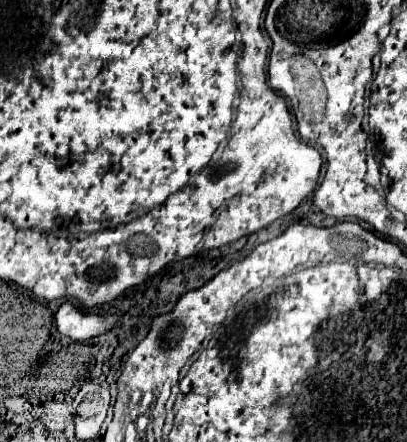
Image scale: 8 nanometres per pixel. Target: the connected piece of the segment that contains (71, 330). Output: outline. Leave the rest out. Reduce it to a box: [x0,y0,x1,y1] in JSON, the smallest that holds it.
[55,302,117,342]

